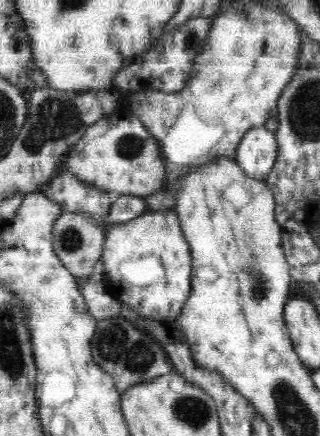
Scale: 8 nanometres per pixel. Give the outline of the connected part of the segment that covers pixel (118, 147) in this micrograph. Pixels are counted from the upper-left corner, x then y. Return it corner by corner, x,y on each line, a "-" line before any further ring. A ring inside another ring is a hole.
124,108
89,125
82,139
68,151
62,167
88,185
119,195
146,197
165,184
161,145
144,124

